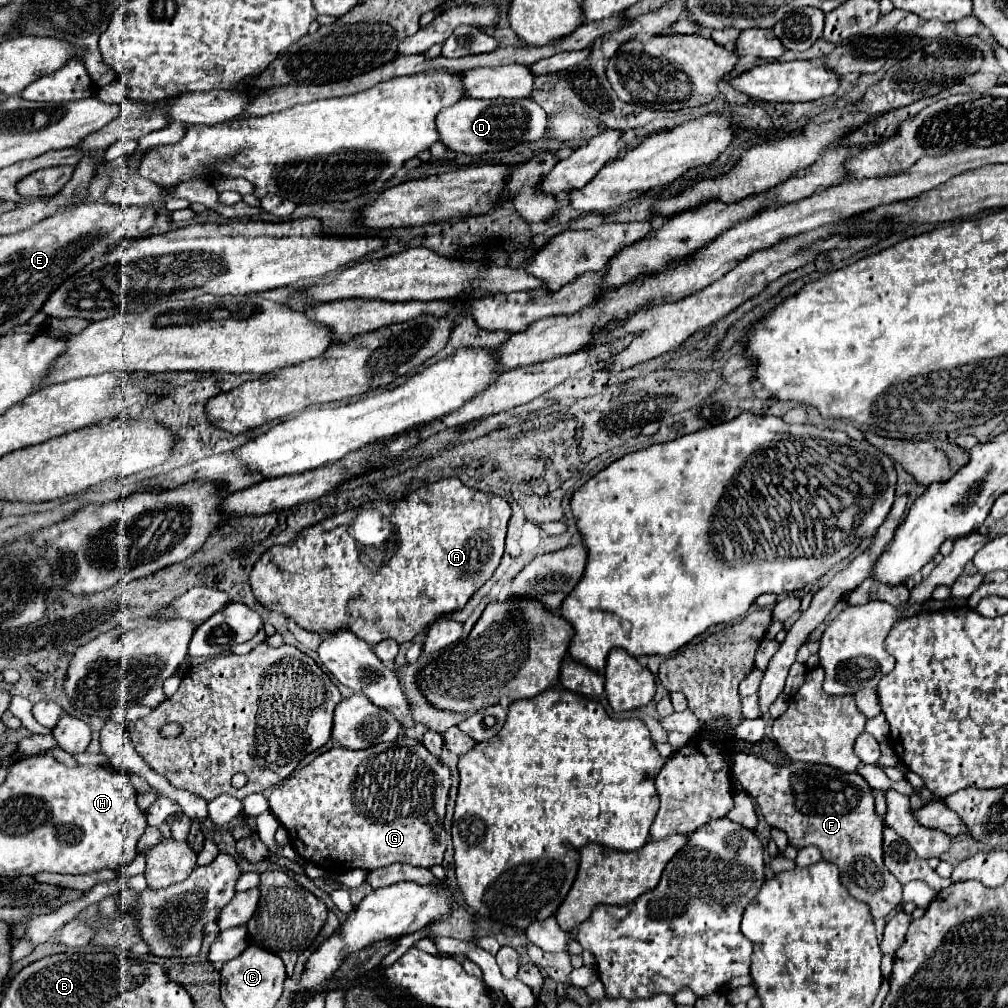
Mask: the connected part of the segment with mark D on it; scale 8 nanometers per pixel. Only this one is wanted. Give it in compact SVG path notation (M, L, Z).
M463 98L453 106L443 108L437 118L439 140L453 152L477 156L485 152L499 152L513 148L519 142L537 140L547 128L545 110L531 98L493 98L493 100L475 100Z

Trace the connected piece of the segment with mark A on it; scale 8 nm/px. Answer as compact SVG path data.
M443 478L397 500L391 512L387 506L385 516L393 532L381 546L359 546L355 538L349 536L347 530L355 516L357 510L335 514L315 526L303 528L289 544L269 548L253 566L249 582L263 608L293 618L301 628L319 634L349 630L375 646L387 638L397 644L411 642L417 634L425 632L435 616L461 610L467 604L499 566L511 508L507 500L497 494L469 488L459 478Z

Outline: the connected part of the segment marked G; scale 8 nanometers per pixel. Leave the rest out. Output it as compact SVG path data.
M397 736L393 742L375 744L357 752L335 746L319 754L313 762L293 772L283 784L273 788L269 806L287 830L293 850L329 874L343 874L355 868L371 872L393 862L431 868L443 862L447 846L443 818L449 786L451 772L439 758L431 756L421 742Z

